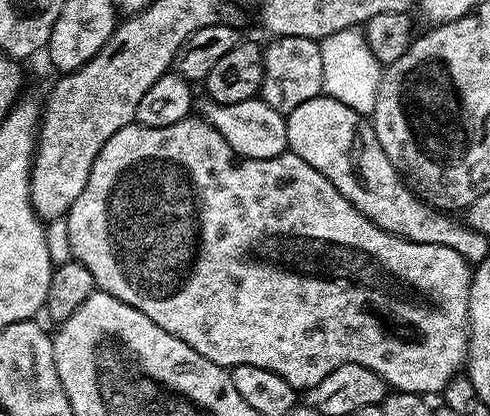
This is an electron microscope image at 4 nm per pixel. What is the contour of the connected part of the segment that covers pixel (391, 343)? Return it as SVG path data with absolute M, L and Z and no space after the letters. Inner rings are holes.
M189 117L174 121L174 125L144 127L135 121L118 129L98 153L86 181L86 189L78 193L74 205L66 216L69 227L71 258L90 269L96 287L110 297L118 297L126 305L146 313L158 329L166 329L181 339L190 349L202 353L219 367L229 369L238 365L258 365L258 369L270 369L297 389L311 389L338 365L353 363L362 365L397 391L431 397L439 396L454 376L461 374L468 357L468 306L473 268L454 249L446 245L422 245L397 235L386 233L361 211L354 209L334 185L318 169L314 169L302 157L285 153L273 159L238 158L230 149L226 137L214 129L202 117Z

